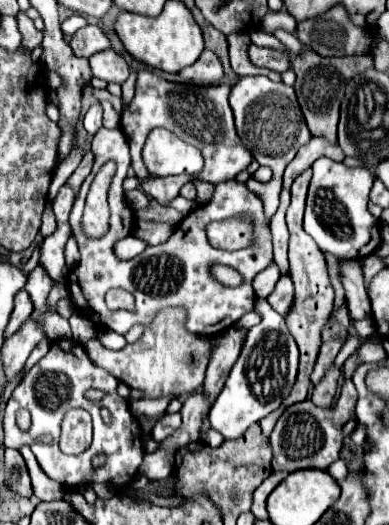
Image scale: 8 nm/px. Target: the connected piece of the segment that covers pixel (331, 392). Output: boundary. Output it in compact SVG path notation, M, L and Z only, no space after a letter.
M331 365L327 371L325 371L325 377L313 387L313 393L311 393L311 401L319 407L329 407L333 403L333 397L335 397L335 391L337 391L337 377L341 377L343 371L341 367L337 365Z

